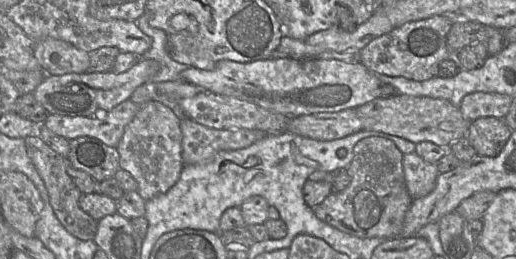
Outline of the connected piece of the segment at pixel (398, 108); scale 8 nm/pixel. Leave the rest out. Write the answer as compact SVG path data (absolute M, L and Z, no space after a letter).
M398 94L390 98L377 98L356 108L358 117L362 123L362 131L378 131L406 139L414 144L420 142L432 142L436 145L449 147L456 140L465 137L470 122L466 120L458 106L445 99L430 97L414 97Z

